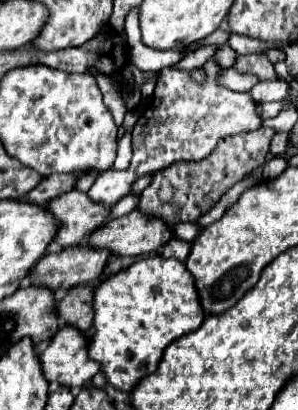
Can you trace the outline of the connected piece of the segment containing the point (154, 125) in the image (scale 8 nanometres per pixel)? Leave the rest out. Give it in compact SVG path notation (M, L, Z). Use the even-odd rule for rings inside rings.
M209 57L201 65L201 69L205 71L205 81L201 85L195 83L191 79L191 73L185 71L185 69L163 67L159 71L159 79L157 79L153 99L147 105L145 113L141 113L141 117L139 117L139 121L135 123L135 129L133 129L133 159L131 159L131 165L125 171L109 169L107 173L99 173L93 187L87 191L87 195L93 201L99 201L103 205L115 205L119 199L123 199L125 195L131 193L131 187L139 177L143 177L147 173L157 173L157 171L161 171L167 165L173 165L177 161L201 161L203 157L207 157L215 149L215 145L221 137L237 135L237 133L243 133L243 131L255 131L255 129L261 127L261 117L257 115L257 103L253 101L253 97L249 93L237 93L237 91L231 91L231 89L219 85L217 77L221 73L221 65L215 61L215 57Z

